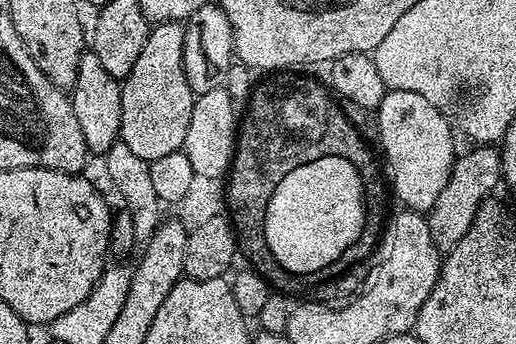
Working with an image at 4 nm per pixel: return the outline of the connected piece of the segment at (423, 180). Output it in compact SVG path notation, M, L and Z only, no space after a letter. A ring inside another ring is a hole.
M414 90L385 91L374 116L376 128L380 131L379 151L391 191L396 191L405 209L428 213L434 202L438 202L438 194L442 194L442 186L446 186L458 155L456 144L452 141L453 125L449 117L426 102L422 94L414 94Z

